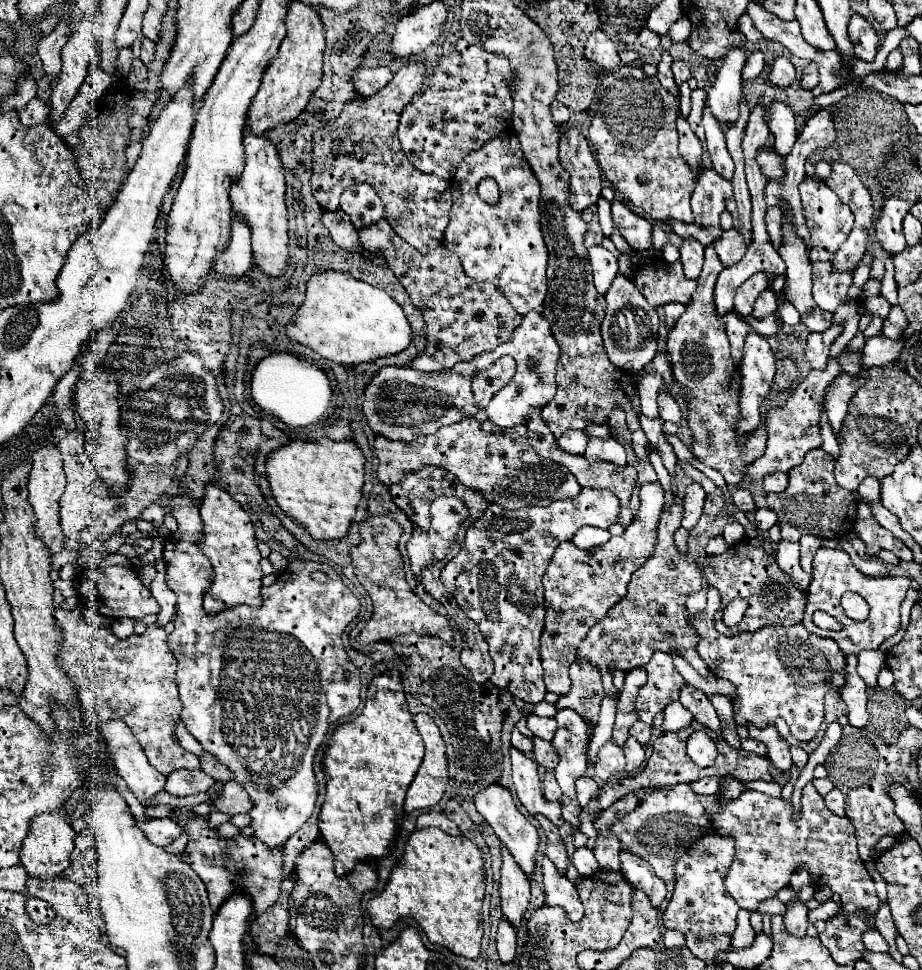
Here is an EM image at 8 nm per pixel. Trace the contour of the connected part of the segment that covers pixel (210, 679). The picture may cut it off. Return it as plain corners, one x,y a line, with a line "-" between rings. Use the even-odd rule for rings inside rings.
186,494
176,496
172,500
172,516
178,522
178,530
164,542
164,562
166,582
178,596
170,648
178,658
176,684
184,706
180,718
204,750
222,762
248,792
254,804
250,810
252,838
264,842
268,848
280,848
314,812
318,784
312,760
328,726
360,706
360,672
342,646
342,632
358,616
360,600
330,564
290,560
276,582
262,588
262,606
246,606
246,624
222,624
226,616
222,612
208,614
200,602
196,570
200,568
200,552
194,546
202,528
198,506
-
314,570
328,572
330,582
314,582
310,578
-
344,668
350,670
350,680
346,680

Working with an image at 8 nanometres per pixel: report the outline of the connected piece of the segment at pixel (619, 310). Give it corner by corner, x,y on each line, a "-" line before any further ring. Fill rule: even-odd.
622,274
616,276
616,280
612,282
604,298
608,302
606,318
602,322
602,340
604,340
606,354
616,368
624,372
638,372
658,352
658,346
656,346
658,326
660,326
658,314
642,296
642,292
634,288
634,284

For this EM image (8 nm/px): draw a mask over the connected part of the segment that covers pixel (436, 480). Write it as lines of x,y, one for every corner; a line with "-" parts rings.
424,466
424,468
416,470
416,472
408,472
400,482
392,484
390,488
392,488
392,500
394,500
394,504
414,524
418,524
420,528
426,528
426,514
428,514
430,502
436,496
440,496
440,494
452,494
452,496
460,496
462,500
468,500
468,506
470,506
470,518
468,518
468,522
470,524
474,524
484,514
484,510
490,506
490,502
484,498
484,494
480,490
464,486
452,472
446,472
446,468
436,468
436,466

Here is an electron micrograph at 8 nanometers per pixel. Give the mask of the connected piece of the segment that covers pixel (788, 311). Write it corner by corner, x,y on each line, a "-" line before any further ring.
778,292
776,294
778,310
780,312
780,318
784,324
788,326
794,326
801,320
798,310
792,305
792,303
784,296
784,292

